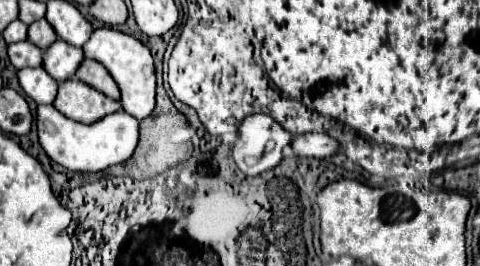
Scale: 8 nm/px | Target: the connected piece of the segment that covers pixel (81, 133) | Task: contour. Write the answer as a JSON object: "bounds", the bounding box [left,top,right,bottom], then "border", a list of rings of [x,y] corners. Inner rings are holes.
{"bounds":[37,105,139,173],"border":[[[53,105],[37,107],[37,135],[43,151],[59,165],[77,173],[97,173],[111,165],[127,161],[139,139],[139,121],[125,111],[115,111],[91,125],[73,121],[59,113]]]}

